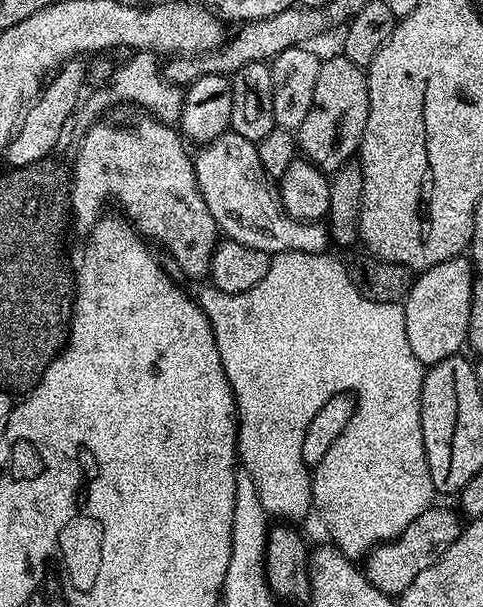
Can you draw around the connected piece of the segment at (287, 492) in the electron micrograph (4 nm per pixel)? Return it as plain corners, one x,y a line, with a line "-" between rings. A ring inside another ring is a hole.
281,252
274,254
270,258
266,275
251,290
237,293
224,293
212,285
197,295
197,302
201,310
208,317
208,322
212,325
212,331
216,339
216,347
219,349
220,362
223,363
224,374
227,375
228,382
231,383
233,398
237,405
237,452
238,460
242,470
251,475
255,489
259,493
260,502
263,507
274,518
289,522
298,523
309,511
311,499
317,508
317,513
321,516
321,521
325,524
325,529
329,532
328,540
336,545
346,557
350,559
364,558
370,549
377,545
382,545
385,541
394,541
401,532
418,515
423,515
434,504
435,490
431,483
431,467
427,463
427,451
423,443
423,423
421,422
421,392
423,391
423,379
425,378
426,366
415,359
415,351
411,351
411,343
407,340
406,315
404,306
398,302
379,303
371,301
363,296
358,287
353,283
353,279
348,269
331,253
311,253
311,252
-
341,377
347,380
346,388
353,392
355,404
351,423
343,427
339,439
331,443
331,448
327,450
327,455
319,459
319,463
312,470
313,489
309,479
310,468
303,459
303,440
307,433
307,426
315,419
315,414
327,403
328,399
343,391
340,385

